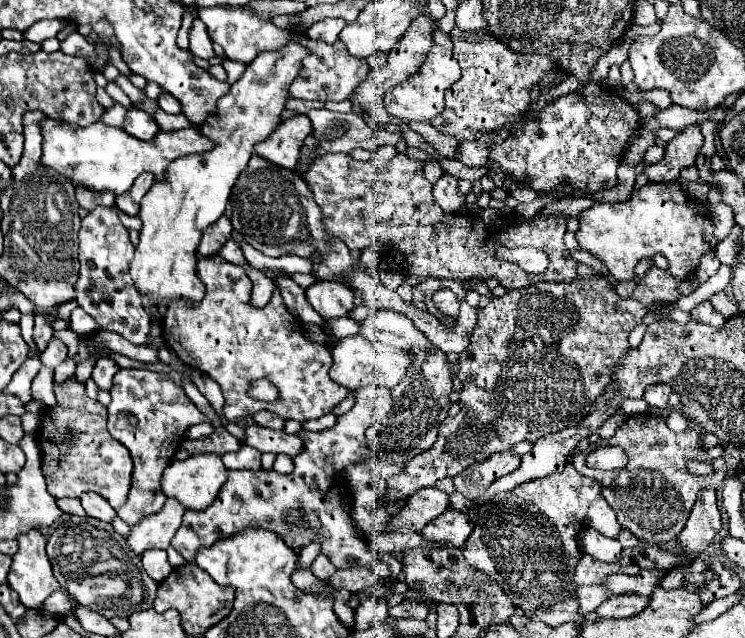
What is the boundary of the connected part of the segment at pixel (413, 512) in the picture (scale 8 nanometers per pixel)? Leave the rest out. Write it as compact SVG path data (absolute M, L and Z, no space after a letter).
M429 486L427 490L419 490L417 494L413 494L413 498L409 498L407 506L397 516L393 516L389 526L393 530L407 528L413 532L421 532L427 522L431 522L433 518L437 518L445 510L449 510L449 504L451 502L449 502L447 492Z

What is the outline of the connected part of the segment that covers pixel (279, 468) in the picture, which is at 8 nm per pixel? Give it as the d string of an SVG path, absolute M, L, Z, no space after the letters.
M279 454L273 464L273 470L279 474L289 474L289 472L293 472L293 460L287 454Z

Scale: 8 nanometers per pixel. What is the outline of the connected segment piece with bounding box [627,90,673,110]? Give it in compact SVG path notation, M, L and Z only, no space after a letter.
M663 90L635 92L635 94L627 94L627 98L629 98L629 102L631 102L631 104L635 104L635 102L639 102L639 100L649 100L649 102L653 102L659 110L669 108L669 106L673 104L673 102L671 102L671 98L669 98L669 94L667 94L667 92L663 92Z

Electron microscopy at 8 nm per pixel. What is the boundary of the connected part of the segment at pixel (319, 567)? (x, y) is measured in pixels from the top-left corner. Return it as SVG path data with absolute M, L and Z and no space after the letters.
M323 554L317 556L317 560L311 566L311 572L321 580L321 578L331 578L335 572L335 566L329 562L329 558L325 558Z

